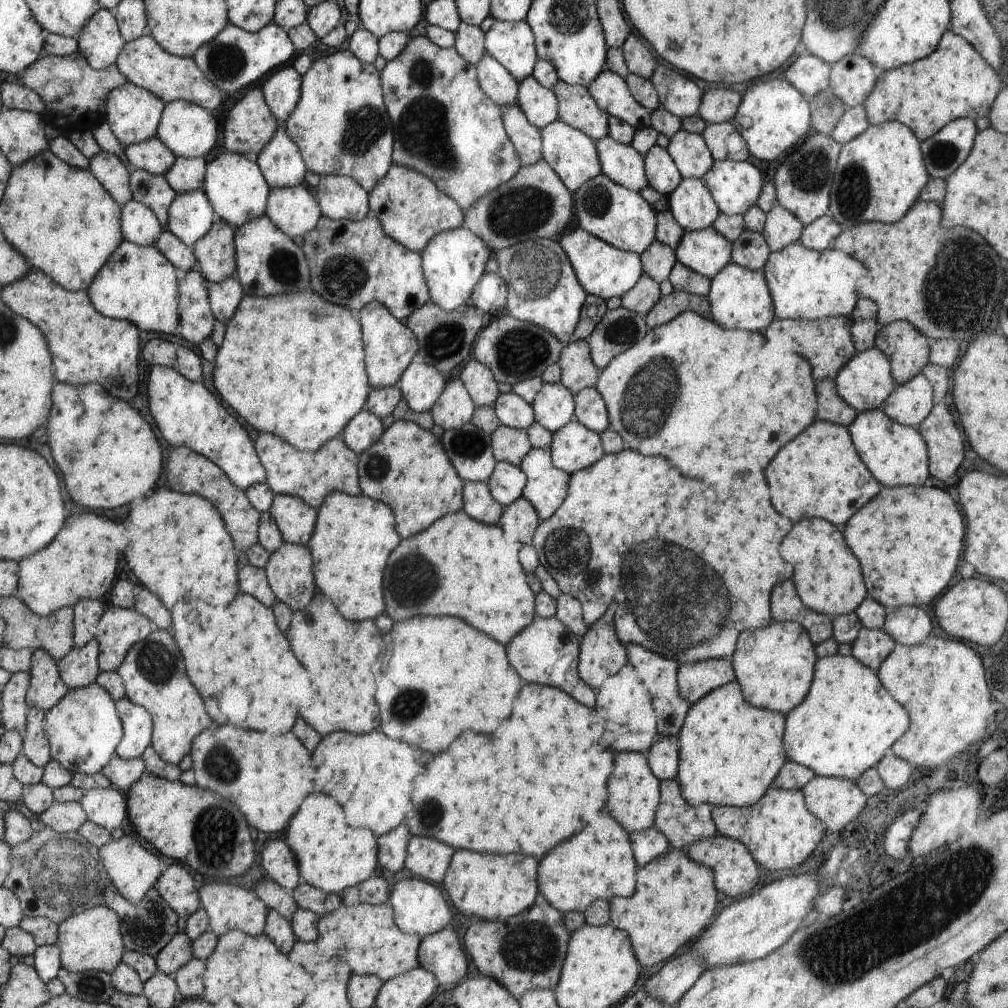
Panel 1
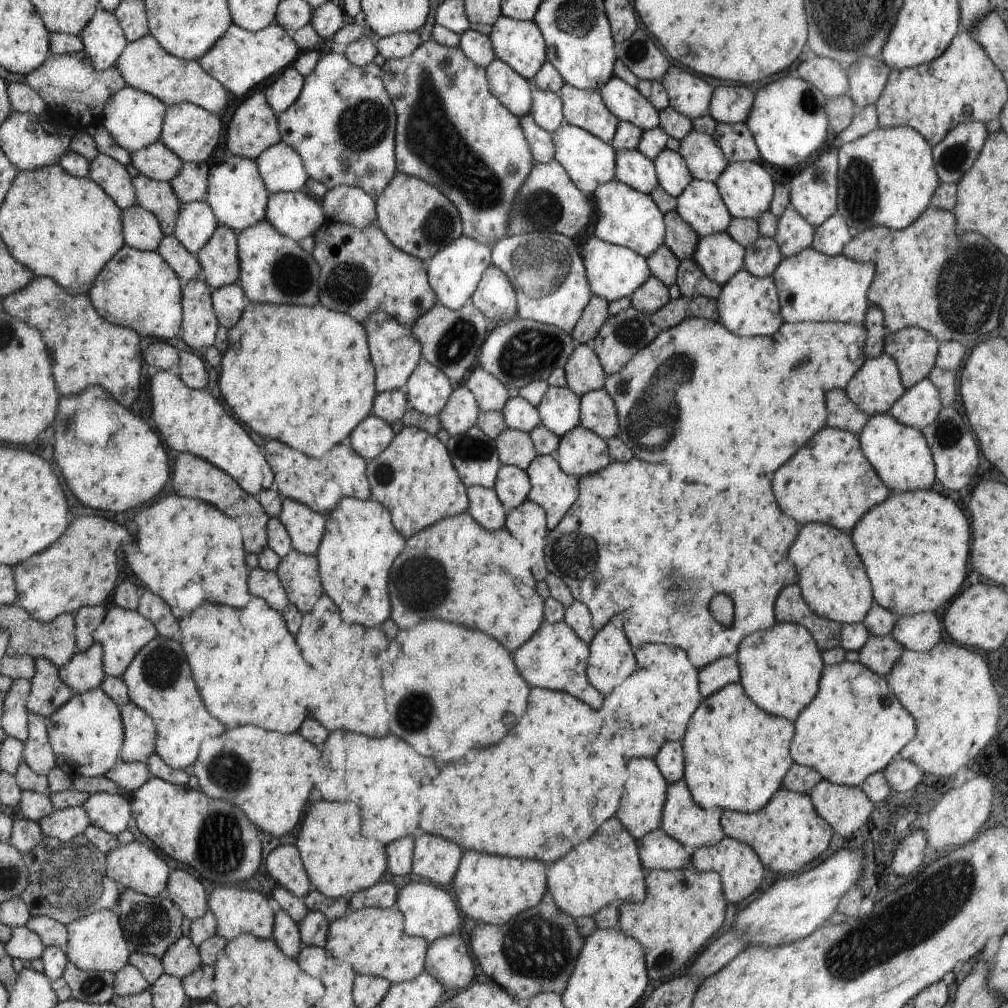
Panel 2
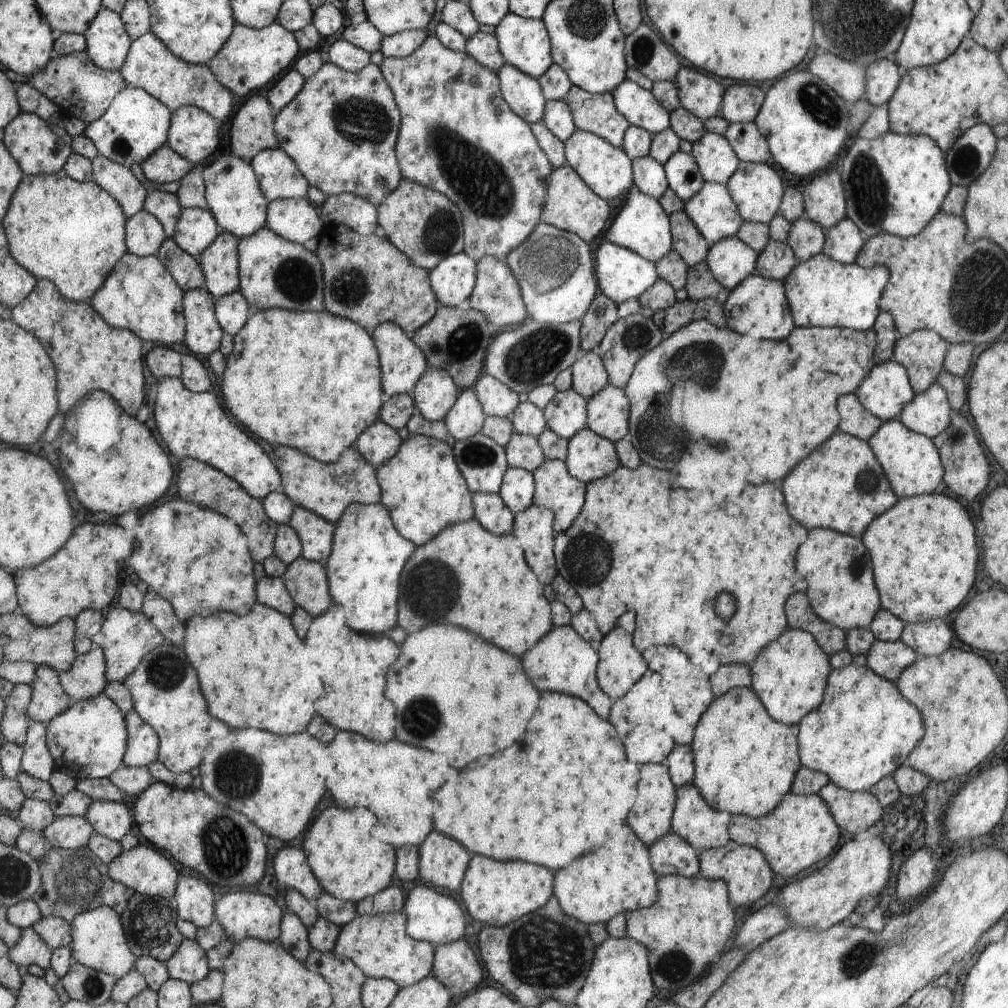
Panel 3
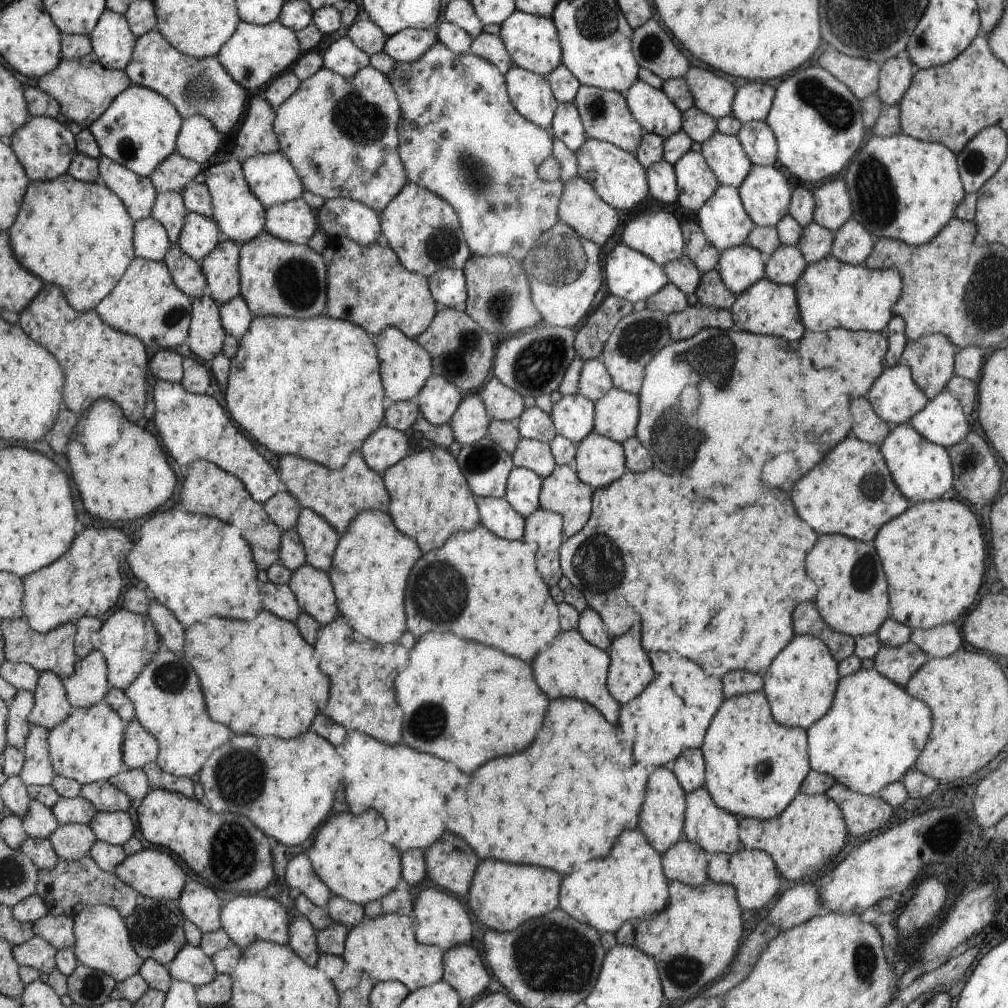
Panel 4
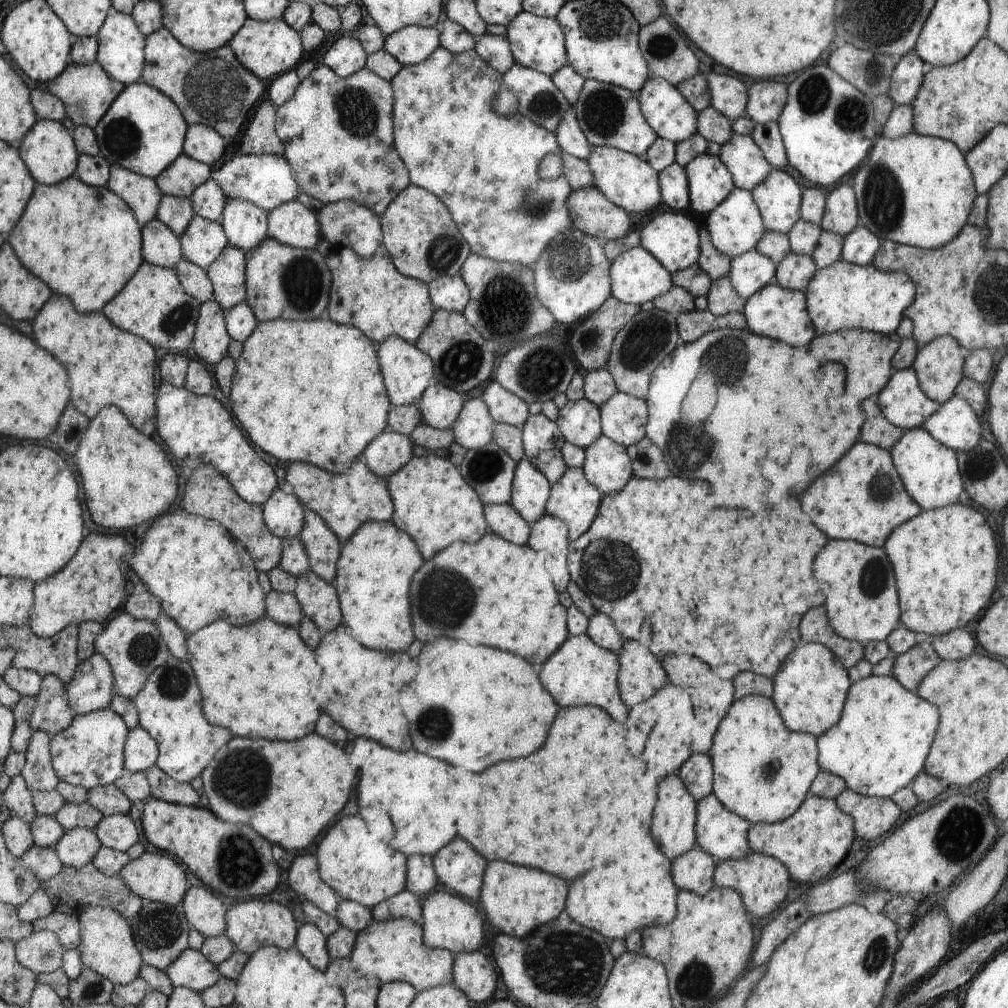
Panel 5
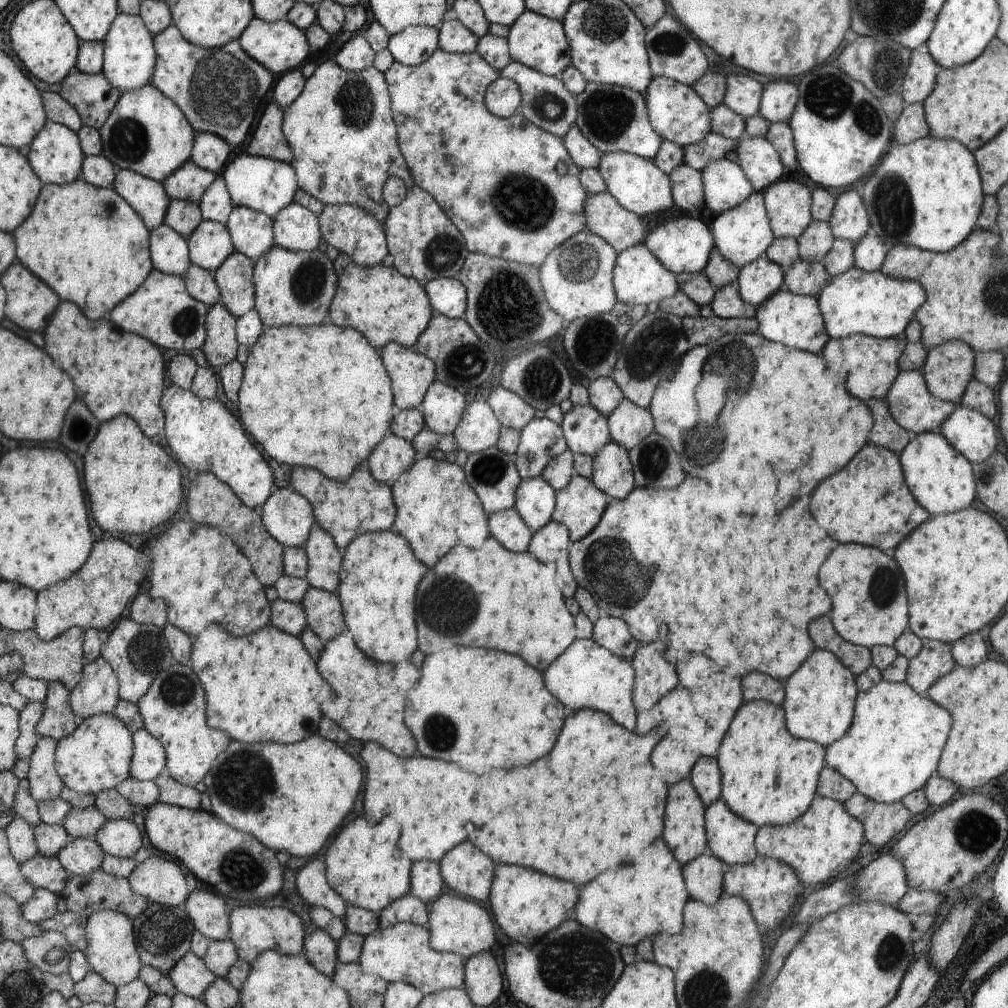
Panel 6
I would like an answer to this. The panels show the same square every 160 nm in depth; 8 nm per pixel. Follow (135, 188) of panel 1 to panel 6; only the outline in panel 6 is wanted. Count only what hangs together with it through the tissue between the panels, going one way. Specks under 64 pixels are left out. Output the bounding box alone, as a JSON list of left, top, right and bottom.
[165,200,202,240]

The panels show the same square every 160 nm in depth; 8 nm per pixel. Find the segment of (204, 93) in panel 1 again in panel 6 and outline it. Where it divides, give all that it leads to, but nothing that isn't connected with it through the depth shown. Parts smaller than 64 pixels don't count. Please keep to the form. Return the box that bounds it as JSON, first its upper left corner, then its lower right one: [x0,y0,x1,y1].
[152,25,279,149]

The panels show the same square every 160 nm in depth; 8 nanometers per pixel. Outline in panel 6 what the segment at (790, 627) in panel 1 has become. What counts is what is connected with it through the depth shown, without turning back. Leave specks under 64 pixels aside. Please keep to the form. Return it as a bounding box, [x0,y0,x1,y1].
[781,649,859,749]

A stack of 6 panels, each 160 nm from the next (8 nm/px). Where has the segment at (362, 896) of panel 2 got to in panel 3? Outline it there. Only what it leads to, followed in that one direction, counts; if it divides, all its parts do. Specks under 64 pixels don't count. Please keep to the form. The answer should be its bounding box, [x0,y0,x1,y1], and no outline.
[356,886,405,915]

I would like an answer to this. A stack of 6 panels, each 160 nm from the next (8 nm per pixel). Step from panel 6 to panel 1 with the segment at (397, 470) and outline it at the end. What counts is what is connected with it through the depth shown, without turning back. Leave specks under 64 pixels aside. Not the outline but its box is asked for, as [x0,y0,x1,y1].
[342,409,384,454]

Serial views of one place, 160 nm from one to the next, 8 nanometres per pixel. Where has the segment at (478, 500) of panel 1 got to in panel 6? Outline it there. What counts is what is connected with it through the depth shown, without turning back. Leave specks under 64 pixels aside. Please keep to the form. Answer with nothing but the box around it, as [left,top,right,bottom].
[489,508,534,553]

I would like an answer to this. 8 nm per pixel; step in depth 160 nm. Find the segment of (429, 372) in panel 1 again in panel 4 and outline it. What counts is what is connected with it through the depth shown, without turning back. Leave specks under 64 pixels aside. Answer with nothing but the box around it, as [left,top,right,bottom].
[411,374,463,426]

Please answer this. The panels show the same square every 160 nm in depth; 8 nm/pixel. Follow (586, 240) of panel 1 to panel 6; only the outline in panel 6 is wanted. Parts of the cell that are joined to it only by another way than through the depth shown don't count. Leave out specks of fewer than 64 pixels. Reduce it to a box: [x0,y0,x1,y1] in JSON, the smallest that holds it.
[614,244,679,306]

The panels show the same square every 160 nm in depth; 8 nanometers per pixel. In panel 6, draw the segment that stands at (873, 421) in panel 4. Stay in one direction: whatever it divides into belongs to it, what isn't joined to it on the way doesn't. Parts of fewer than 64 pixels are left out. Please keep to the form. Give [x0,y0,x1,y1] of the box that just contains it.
[866,400,917,455]

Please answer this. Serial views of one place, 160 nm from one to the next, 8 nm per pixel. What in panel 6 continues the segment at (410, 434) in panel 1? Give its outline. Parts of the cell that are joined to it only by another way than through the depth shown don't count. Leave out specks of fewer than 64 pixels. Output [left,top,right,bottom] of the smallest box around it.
[389,456,489,568]

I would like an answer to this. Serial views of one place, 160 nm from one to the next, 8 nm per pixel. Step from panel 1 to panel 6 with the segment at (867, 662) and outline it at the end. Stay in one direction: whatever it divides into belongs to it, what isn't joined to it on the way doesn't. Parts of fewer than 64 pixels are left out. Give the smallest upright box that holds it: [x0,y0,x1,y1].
[906,641,957,695]

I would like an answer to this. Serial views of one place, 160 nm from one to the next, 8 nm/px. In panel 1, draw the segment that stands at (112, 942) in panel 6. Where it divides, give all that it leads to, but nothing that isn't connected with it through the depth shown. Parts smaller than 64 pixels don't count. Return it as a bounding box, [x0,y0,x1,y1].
[57,905,126,973]

